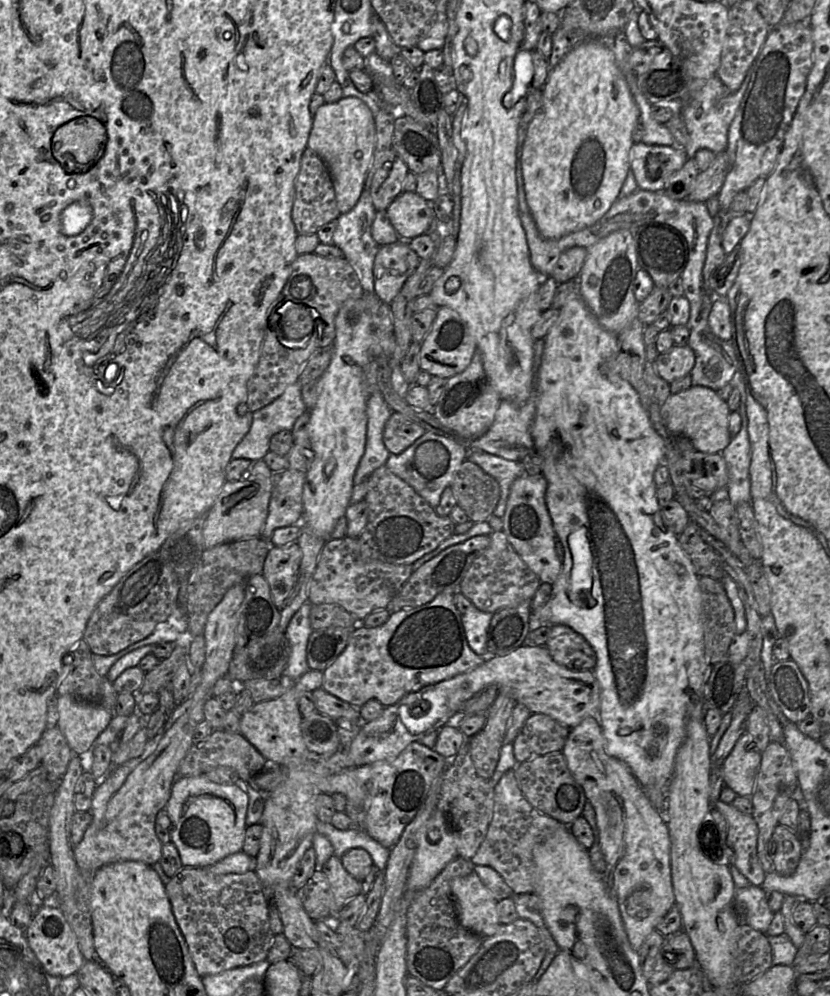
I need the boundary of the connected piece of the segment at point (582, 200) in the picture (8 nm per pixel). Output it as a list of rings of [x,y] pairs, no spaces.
[[[598,39],[572,48],[551,68],[542,91],[541,106],[522,147],[522,173],[526,200],[538,231],[546,239],[559,239],[595,224],[618,199],[630,169],[632,132],[640,112],[613,52]]]

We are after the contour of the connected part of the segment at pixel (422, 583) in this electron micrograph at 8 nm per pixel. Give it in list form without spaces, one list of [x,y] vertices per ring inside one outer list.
[[[478,535],[464,542],[451,545],[414,570],[404,586],[396,596],[389,602],[387,609],[390,614],[402,609],[414,608],[431,602],[442,592],[455,593],[464,578],[474,557],[490,543],[488,535]]]

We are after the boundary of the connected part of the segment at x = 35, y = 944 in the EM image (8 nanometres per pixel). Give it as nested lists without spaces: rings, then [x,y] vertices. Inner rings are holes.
[[[43,905],[33,916],[25,935],[29,947],[46,972],[52,976],[67,977],[77,974],[86,961],[79,949],[75,933],[56,905]]]

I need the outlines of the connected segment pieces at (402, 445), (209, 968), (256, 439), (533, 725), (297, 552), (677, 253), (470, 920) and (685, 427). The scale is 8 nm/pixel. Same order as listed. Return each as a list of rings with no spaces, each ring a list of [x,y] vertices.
[[[392,412],[383,432],[383,442],[391,454],[400,454],[410,447],[426,430],[398,412]]]
[[[183,868],[166,884],[166,892],[200,977],[249,966],[267,959],[275,935],[270,928],[270,907],[266,891],[255,871],[216,875],[207,868]]]
[[[298,381],[291,384],[273,402],[253,413],[250,429],[234,449],[233,459],[262,460],[270,451],[273,435],[282,430],[292,431],[296,420],[307,410],[302,387]]]
[[[531,713],[513,742],[518,763],[548,753],[562,752],[570,729],[550,716]]]
[[[297,542],[287,546],[272,546],[264,561],[263,576],[267,580],[271,597],[279,610],[291,595],[302,561],[302,550]]]
[[[649,222],[632,231],[640,268],[651,276],[656,287],[668,288],[684,271],[687,247],[679,233]]]
[[[476,872],[452,880],[451,892],[459,923],[467,930],[487,938],[501,927],[497,901]]]
[[[692,385],[689,389],[670,395],[662,408],[662,418],[673,436],[684,436],[695,450],[703,453],[722,453],[730,444],[730,410],[726,401],[717,392],[705,386]]]

